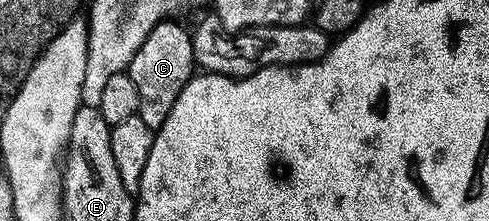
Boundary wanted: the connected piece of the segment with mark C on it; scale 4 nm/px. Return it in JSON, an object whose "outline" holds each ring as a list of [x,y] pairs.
{"outline":[[[166,19],[157,23],[130,63],[126,72],[137,87],[139,100],[138,115],[147,127],[157,130],[165,119],[169,119],[169,111],[173,111],[173,103],[177,103],[177,95],[191,82],[196,72],[197,64],[194,59],[192,34],[178,20]]]}

